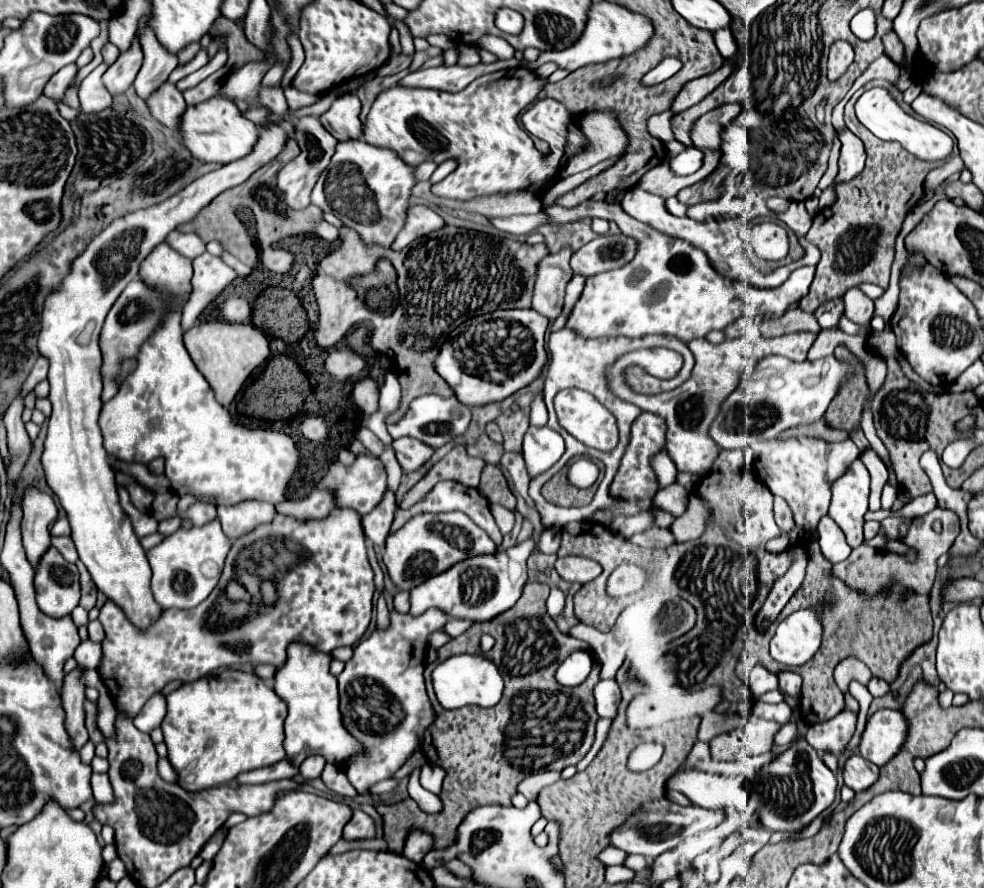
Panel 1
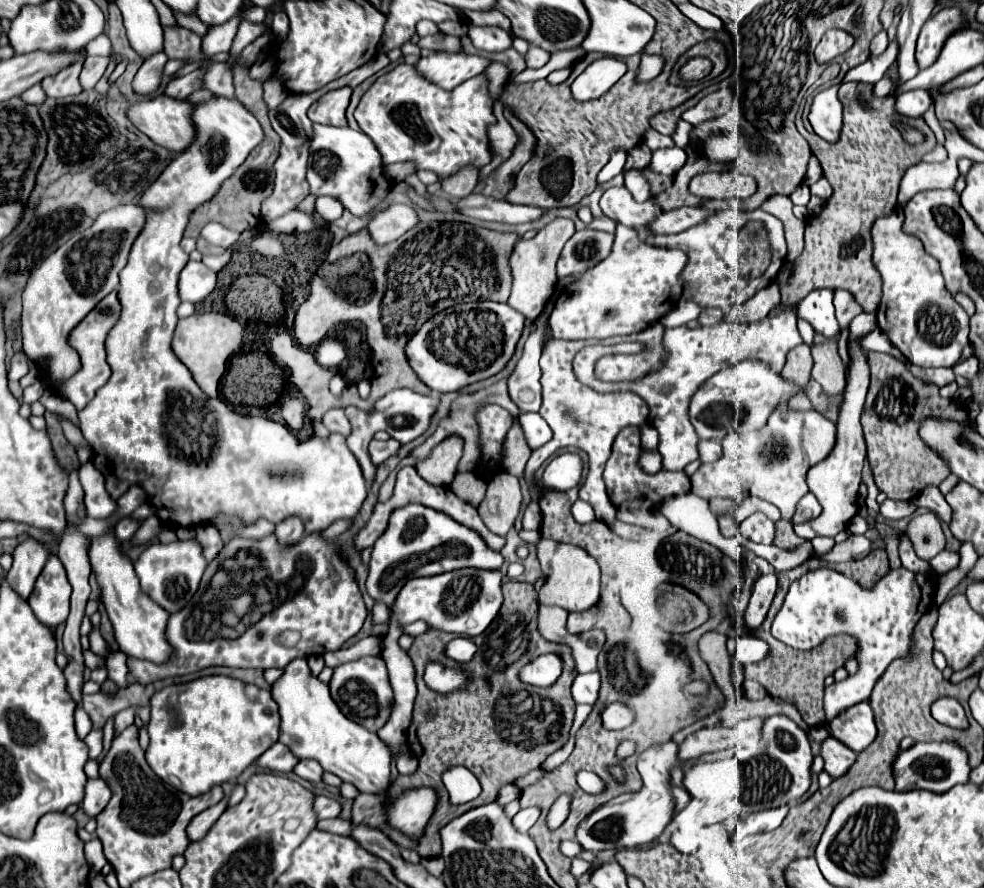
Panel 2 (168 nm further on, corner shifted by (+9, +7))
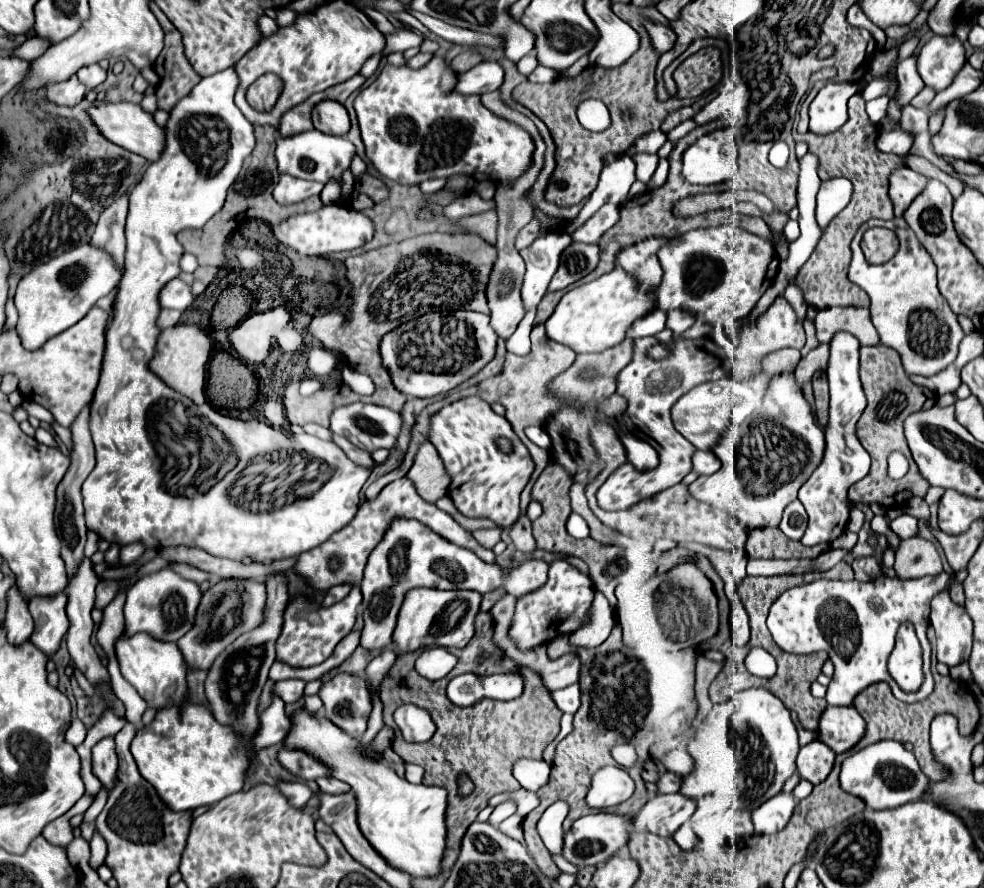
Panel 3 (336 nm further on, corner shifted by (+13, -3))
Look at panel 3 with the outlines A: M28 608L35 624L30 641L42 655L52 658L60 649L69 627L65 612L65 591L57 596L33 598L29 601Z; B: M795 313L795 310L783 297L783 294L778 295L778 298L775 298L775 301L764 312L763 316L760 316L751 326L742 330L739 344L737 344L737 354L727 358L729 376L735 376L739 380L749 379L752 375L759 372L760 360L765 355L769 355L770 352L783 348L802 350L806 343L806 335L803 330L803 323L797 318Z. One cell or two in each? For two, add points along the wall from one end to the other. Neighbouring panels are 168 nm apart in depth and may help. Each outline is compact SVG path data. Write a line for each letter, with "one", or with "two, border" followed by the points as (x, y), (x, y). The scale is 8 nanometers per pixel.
A: one
B: one

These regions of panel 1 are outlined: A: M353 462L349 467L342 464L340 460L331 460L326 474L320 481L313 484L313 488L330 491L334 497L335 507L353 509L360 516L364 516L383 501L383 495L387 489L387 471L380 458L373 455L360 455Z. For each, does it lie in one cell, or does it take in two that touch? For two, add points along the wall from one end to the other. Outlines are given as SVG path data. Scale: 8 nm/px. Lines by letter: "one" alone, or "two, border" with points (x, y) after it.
A: one

